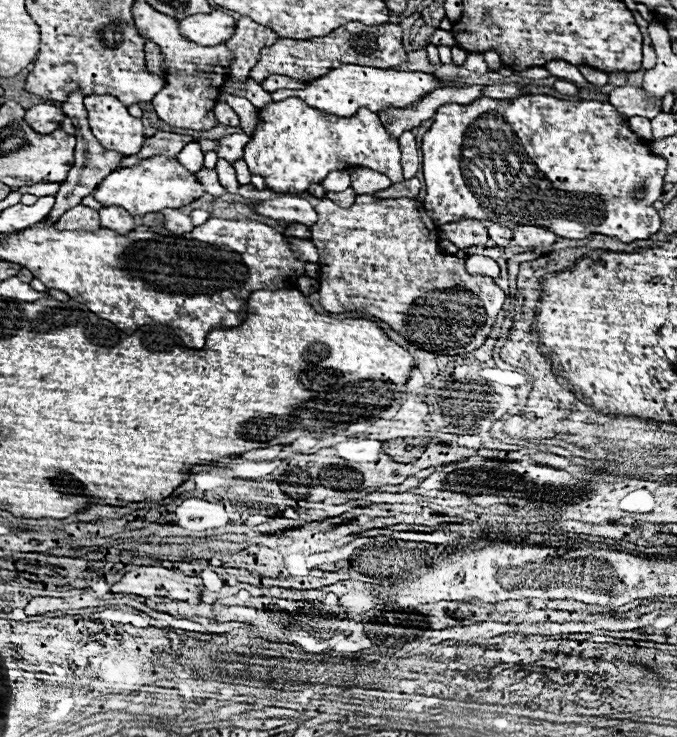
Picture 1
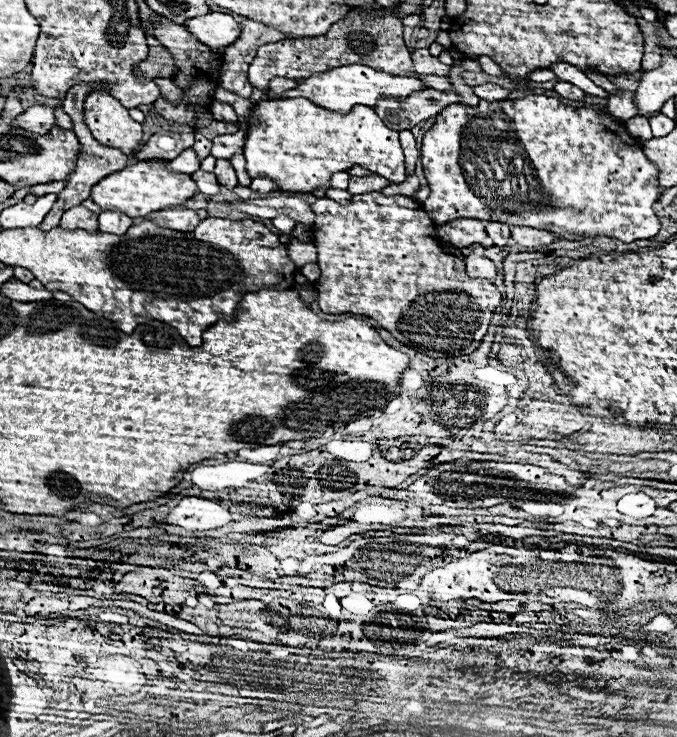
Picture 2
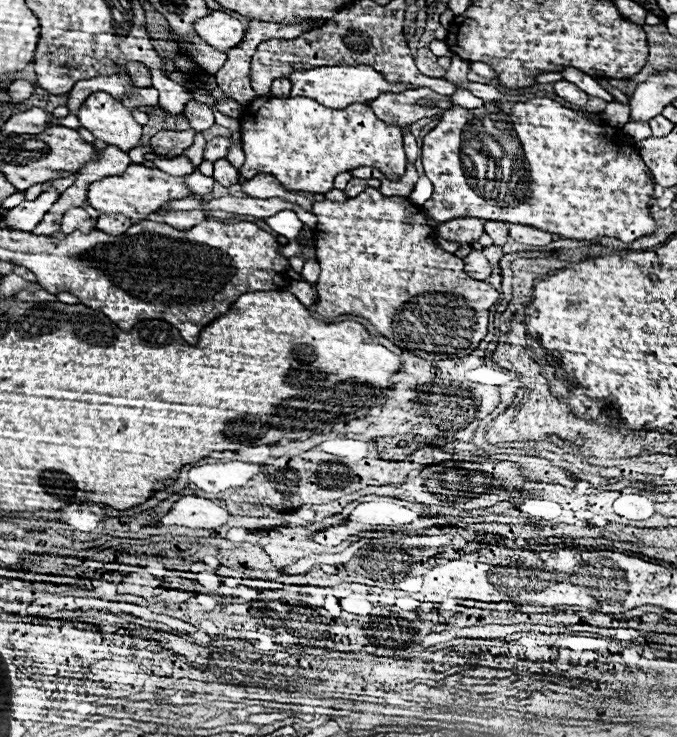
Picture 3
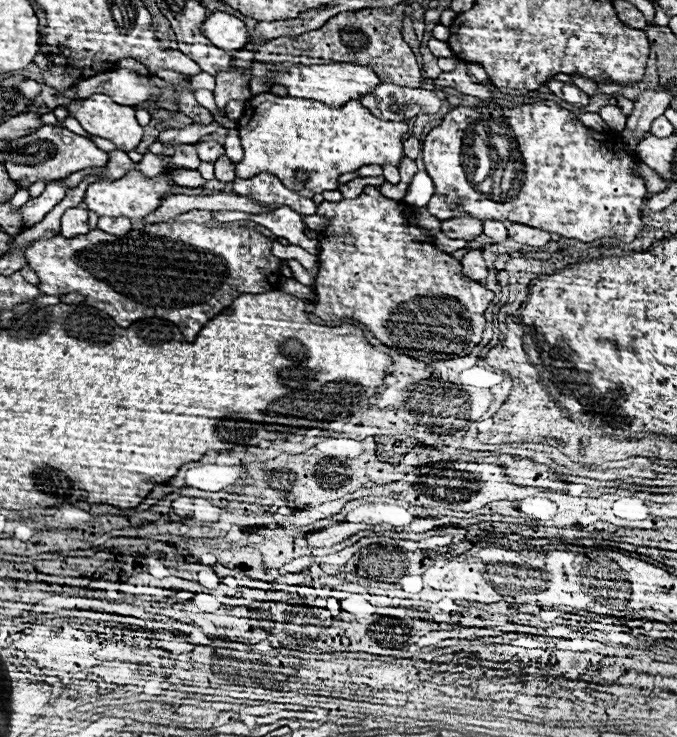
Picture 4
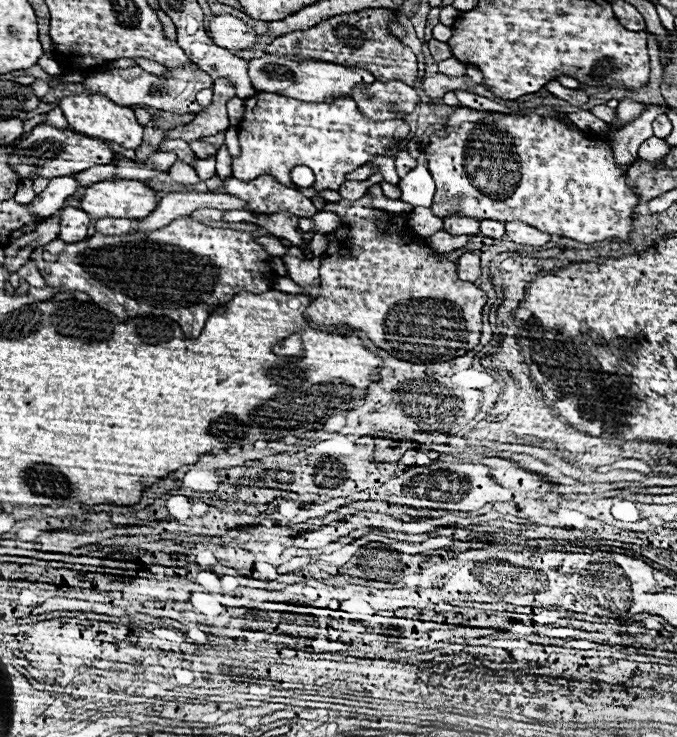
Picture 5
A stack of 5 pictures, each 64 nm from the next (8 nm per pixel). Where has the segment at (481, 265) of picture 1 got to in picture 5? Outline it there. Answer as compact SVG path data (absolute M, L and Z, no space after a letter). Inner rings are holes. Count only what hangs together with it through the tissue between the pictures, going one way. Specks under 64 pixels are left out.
M466 252L458 258L458 276L468 282L476 282L482 276L480 252Z

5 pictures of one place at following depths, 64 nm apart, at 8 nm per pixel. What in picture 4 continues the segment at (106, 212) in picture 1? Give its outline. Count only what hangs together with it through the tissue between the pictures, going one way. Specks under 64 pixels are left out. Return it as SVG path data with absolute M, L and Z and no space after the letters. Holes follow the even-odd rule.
M102 216L98 220L98 230L106 232L106 234L112 234L112 236L118 236L118 234L126 234L130 230L130 218L108 218L108 216Z

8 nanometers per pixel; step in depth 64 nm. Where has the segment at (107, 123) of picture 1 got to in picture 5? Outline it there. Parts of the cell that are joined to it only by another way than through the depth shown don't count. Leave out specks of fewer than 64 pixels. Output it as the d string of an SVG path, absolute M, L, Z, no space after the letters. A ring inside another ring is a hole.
M80 94L80 96L66 96L60 102L60 108L64 112L64 116L68 118L68 124L92 138L100 138L100 140L110 140L120 144L126 150L136 150L142 144L142 126L136 122L134 110L126 108L126 106L118 106L114 104L110 98L102 96L102 94Z

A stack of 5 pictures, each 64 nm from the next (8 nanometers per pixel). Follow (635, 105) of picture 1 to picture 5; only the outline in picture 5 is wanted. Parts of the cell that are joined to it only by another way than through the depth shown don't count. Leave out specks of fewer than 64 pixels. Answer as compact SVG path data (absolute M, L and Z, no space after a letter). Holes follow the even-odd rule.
M596 106L594 110L590 110L594 116L598 116L600 120L604 120L606 124L612 124L614 120L616 120L616 112L612 110L612 108L608 108L608 106Z

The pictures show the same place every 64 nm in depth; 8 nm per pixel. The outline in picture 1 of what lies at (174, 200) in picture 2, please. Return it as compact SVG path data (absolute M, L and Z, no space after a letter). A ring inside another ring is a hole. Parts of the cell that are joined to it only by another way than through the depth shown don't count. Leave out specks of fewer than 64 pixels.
M156 156L148 158L136 166L114 170L96 190L94 198L102 206L122 206L132 216L144 216L150 212L158 212L164 208L182 208L192 204L194 200L202 198L206 194L204 186L196 180L194 172L186 170L178 158L170 156Z

